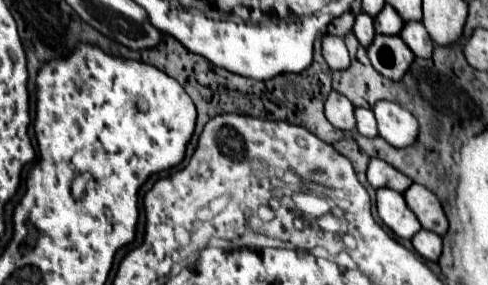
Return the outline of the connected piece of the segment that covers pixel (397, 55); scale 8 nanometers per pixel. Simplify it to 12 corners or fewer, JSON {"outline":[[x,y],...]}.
{"outline":[[397,35],[367,47],[375,71],[401,81],[415,59]]}

